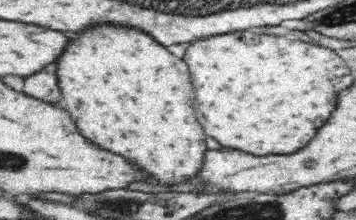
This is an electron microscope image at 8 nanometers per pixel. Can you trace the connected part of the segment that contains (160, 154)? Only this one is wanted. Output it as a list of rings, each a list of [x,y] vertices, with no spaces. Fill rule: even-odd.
[[[96,23],[76,37],[68,39],[68,45],[56,59],[56,77],[62,91],[60,105],[72,115],[74,123],[80,125],[84,137],[96,141],[104,149],[120,153],[140,167],[150,171],[160,183],[180,183],[196,173],[202,165],[202,155],[206,149],[206,137],[196,121],[192,99],[192,83],[188,67],[182,59],[170,55],[170,51],[156,43],[152,35],[126,25]]]

